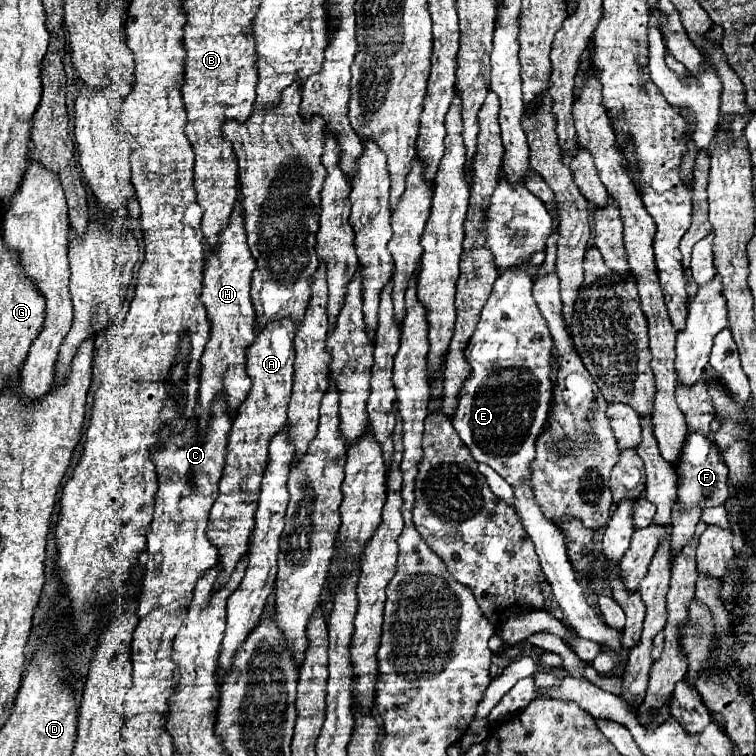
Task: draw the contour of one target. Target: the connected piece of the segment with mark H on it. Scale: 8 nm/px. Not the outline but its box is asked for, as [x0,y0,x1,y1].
[199,200,257,426]

